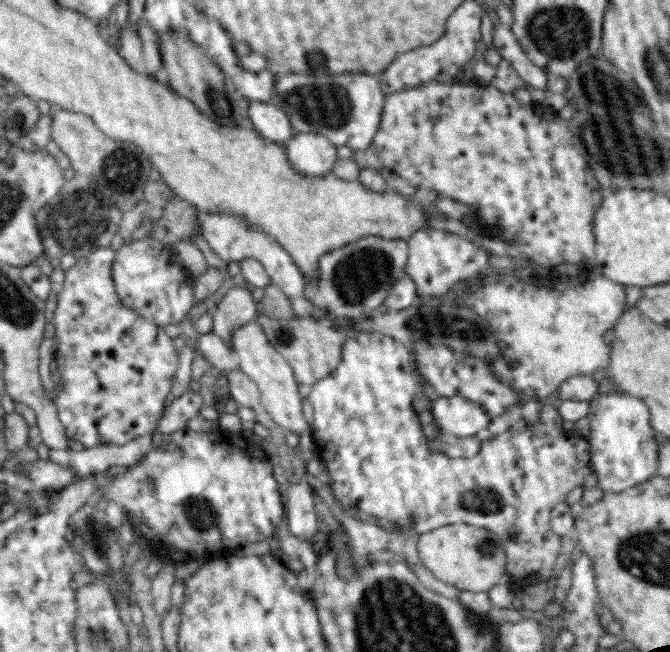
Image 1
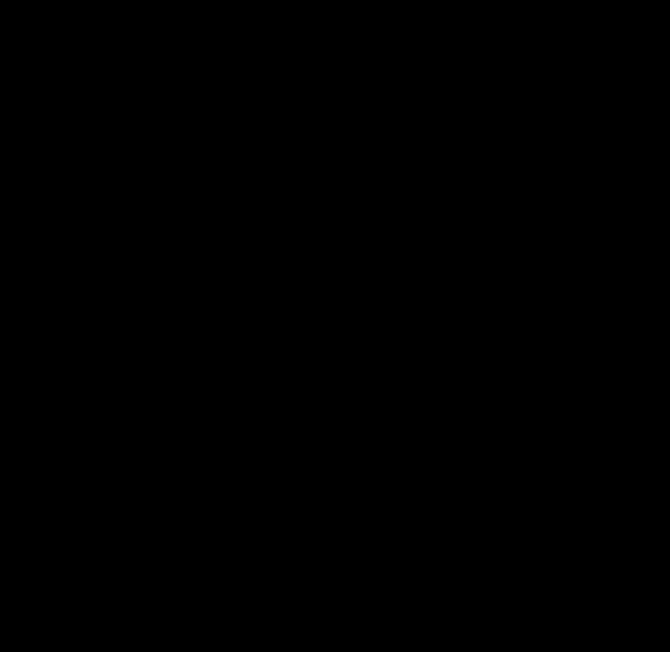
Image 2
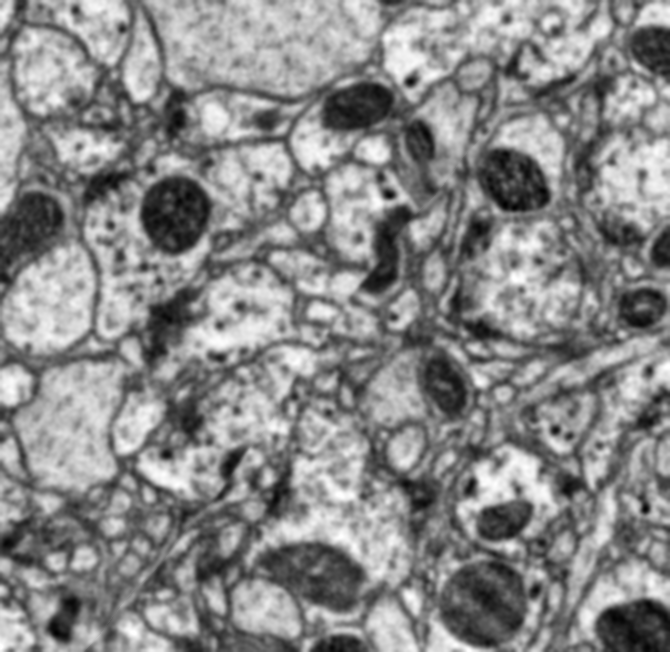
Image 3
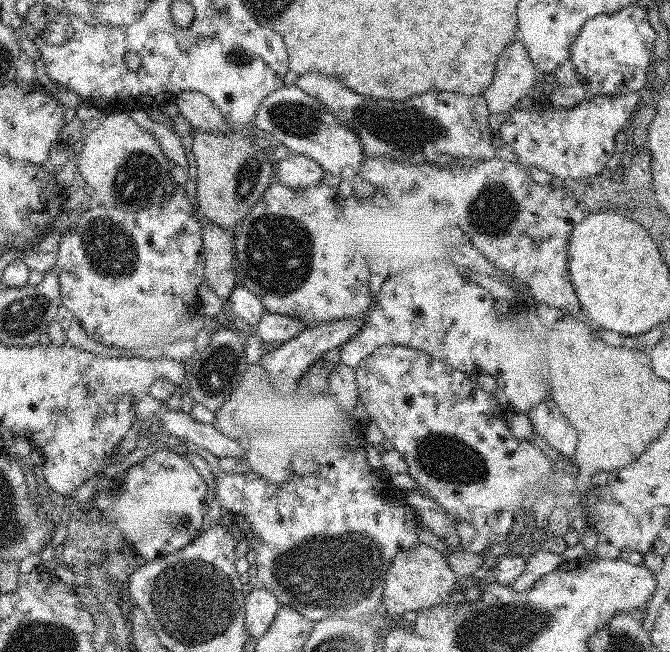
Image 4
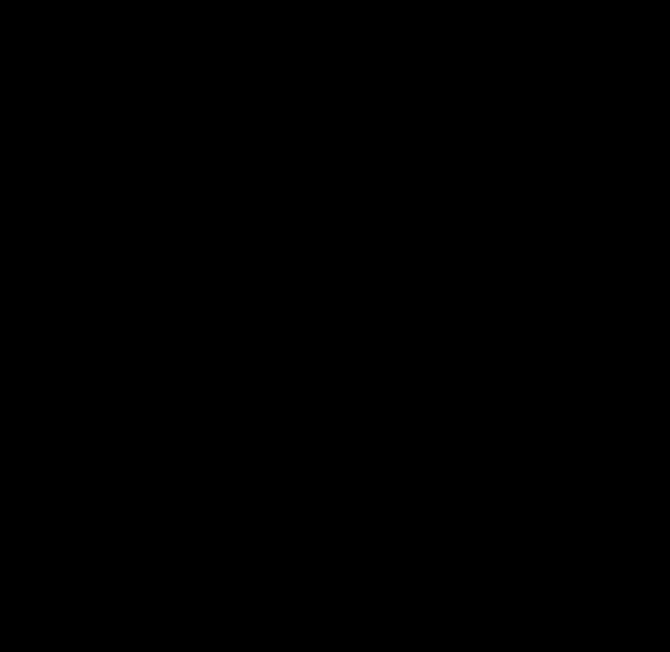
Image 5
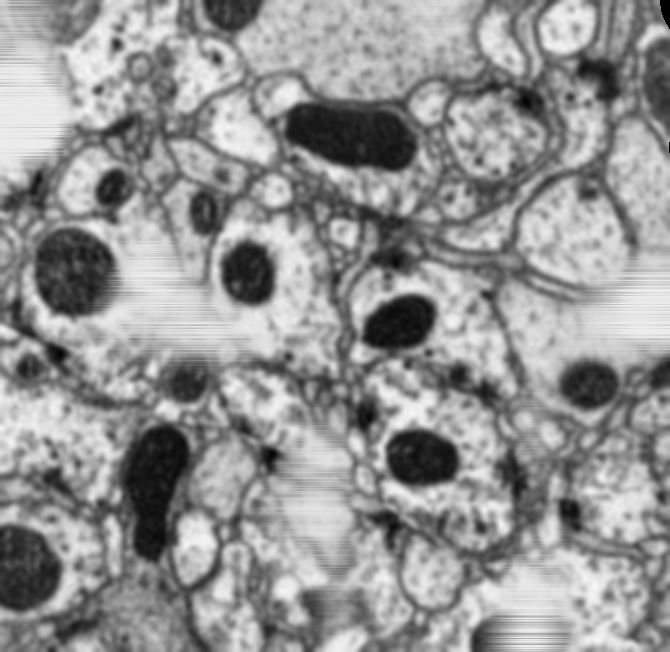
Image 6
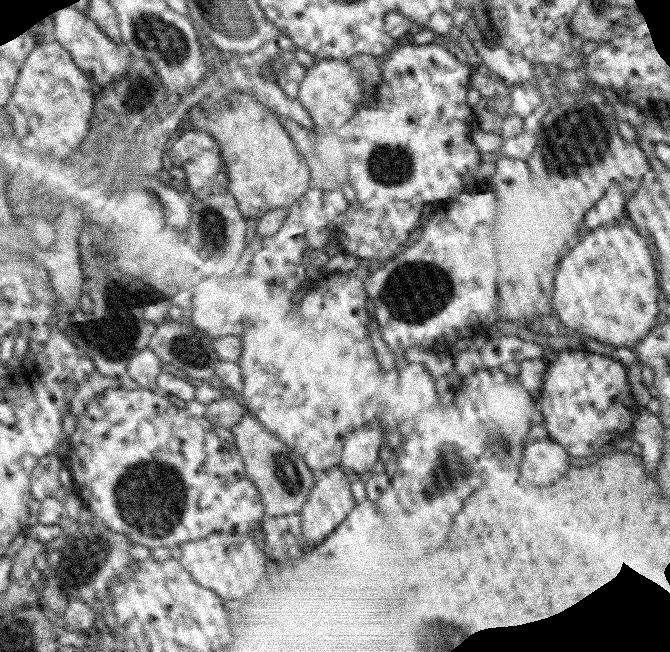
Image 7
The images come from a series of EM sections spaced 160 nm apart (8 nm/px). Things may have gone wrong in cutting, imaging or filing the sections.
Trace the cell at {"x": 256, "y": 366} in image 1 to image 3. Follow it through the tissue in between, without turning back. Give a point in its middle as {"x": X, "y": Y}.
{"x": 403, "y": 450}

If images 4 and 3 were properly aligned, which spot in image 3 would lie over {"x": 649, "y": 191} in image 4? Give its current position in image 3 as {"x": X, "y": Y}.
{"x": 17, "y": 205}

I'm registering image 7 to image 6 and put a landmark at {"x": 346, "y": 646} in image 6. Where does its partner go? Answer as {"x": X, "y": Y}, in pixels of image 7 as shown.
{"x": 215, "y": 70}

